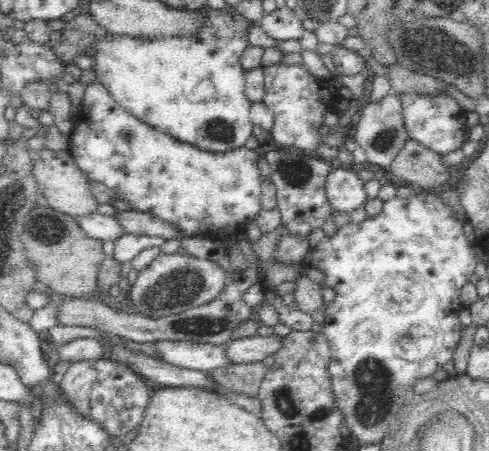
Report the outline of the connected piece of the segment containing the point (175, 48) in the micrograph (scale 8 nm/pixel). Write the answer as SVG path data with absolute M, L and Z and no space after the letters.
M206 5L203 8L206 10L206 20L203 22L199 33L194 36L152 37L150 39L150 37L112 36L107 34L100 42L95 44L94 50L91 51L95 61L93 71L96 72L98 77L97 82L106 87L106 90L110 92L122 108L125 108L130 114L133 114L140 120L146 121L146 124L153 126L156 131L166 133L170 137L182 141L182 143L192 144L194 147L206 152L230 152L231 150L244 147L246 141L252 136L254 125L250 120L249 113L253 102L245 95L245 71L240 65L240 56L249 47L246 30L248 30L248 26L253 24L253 22L241 16L235 8L229 8L224 11L222 9L211 10Z

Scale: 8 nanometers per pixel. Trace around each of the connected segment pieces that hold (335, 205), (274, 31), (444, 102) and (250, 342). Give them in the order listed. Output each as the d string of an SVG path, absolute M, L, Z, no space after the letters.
M332 164L325 180L325 193L334 211L351 214L357 209L366 208L369 201L365 182L354 173L351 167Z
M287 7L265 14L260 25L268 36L276 40L299 39L304 32L301 20Z
M399 95L402 101L403 121L410 139L417 140L438 154L448 154L464 142L469 131L466 111L450 95Z
M276 334L268 336L251 336L248 338L231 339L227 341L226 356L234 364L240 362L260 362L278 352L283 338Z

